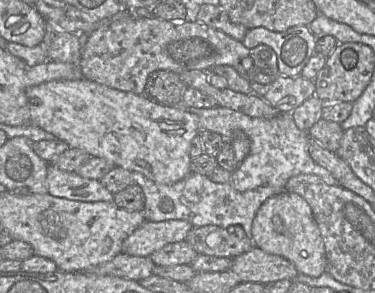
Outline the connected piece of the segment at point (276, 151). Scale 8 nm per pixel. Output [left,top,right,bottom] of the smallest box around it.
[131,104,340,238]

